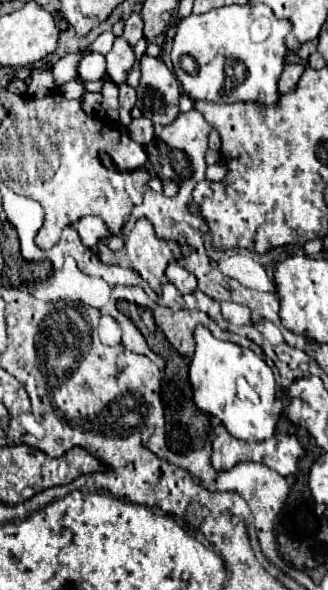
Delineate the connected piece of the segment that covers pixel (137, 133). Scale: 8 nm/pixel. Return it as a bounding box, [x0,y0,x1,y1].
[128,117,154,145]

